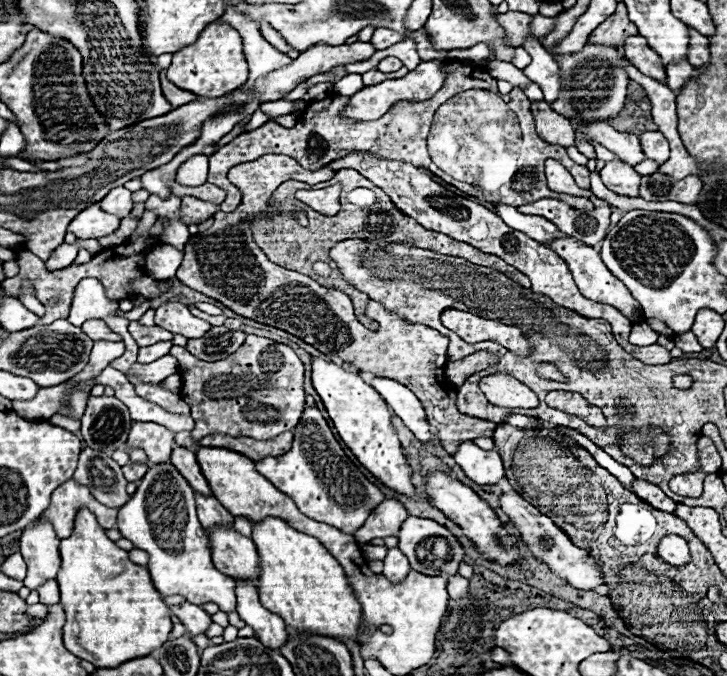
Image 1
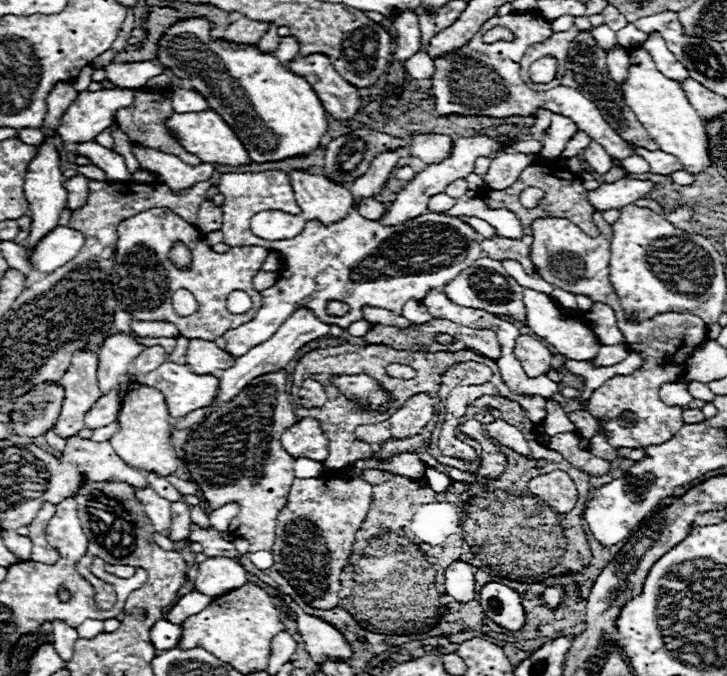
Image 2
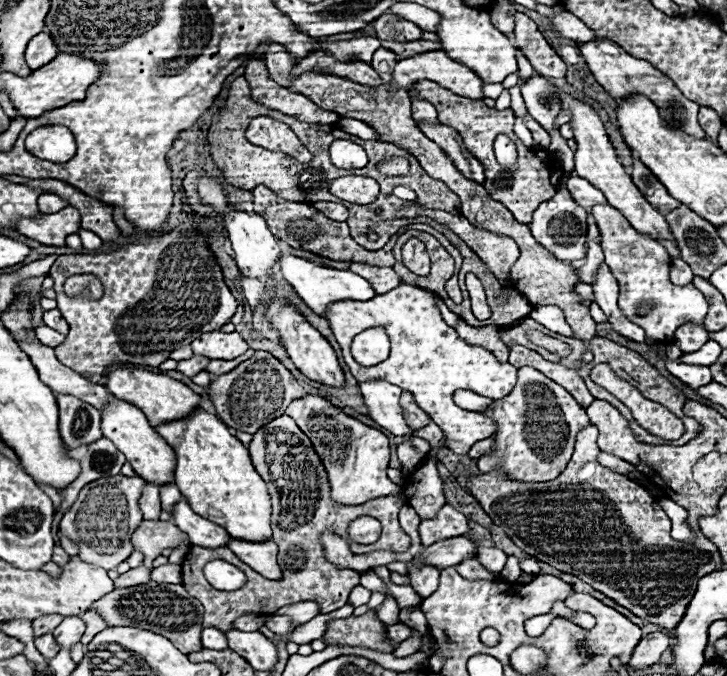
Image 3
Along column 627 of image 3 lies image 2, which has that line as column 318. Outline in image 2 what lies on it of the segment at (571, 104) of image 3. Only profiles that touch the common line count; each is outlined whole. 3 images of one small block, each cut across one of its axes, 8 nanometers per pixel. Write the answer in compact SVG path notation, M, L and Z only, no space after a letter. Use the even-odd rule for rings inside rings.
M292 170L288 176L306 220L318 218L324 224L332 224L352 210L352 192L342 184L334 184L328 176L310 170Z

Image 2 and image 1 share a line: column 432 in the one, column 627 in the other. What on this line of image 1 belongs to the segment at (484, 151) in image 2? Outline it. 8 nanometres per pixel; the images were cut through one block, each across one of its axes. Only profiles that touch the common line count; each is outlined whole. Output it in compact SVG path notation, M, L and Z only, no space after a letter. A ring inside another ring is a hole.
M620 160L606 162L606 166L600 170L600 178L612 192L620 196L638 196L642 176L630 164L624 164Z

